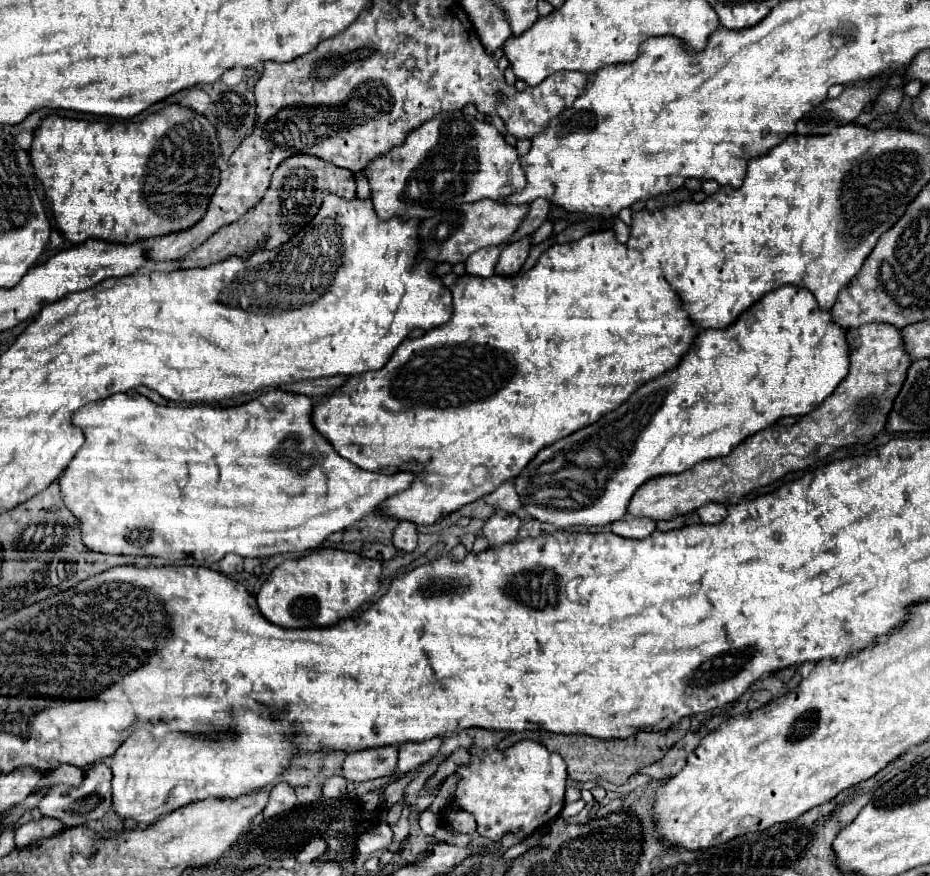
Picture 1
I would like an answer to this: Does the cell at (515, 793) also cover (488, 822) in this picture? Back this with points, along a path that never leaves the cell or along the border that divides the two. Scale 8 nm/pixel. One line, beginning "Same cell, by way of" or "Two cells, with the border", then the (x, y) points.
Same cell, by way of (502, 804)

